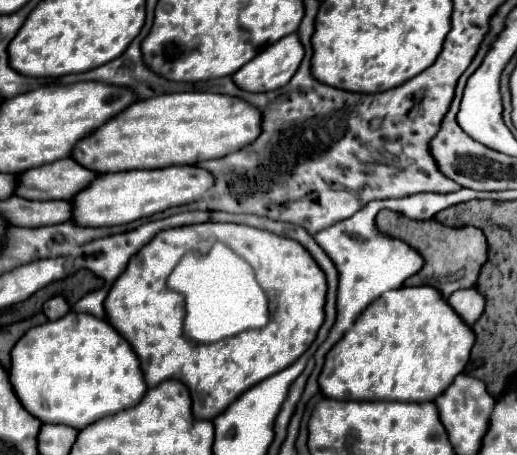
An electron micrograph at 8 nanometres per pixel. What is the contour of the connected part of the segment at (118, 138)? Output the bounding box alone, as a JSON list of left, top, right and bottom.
[72,92,260,174]

